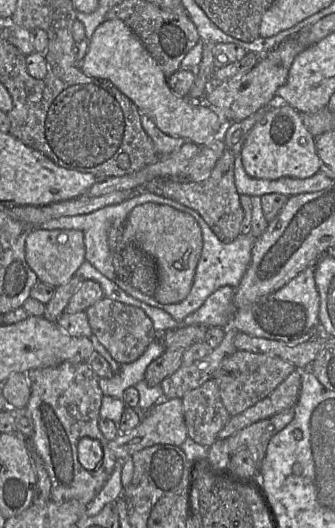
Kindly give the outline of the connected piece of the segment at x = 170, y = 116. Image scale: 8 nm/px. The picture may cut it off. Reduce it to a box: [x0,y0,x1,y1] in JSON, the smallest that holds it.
[80,19,228,146]

